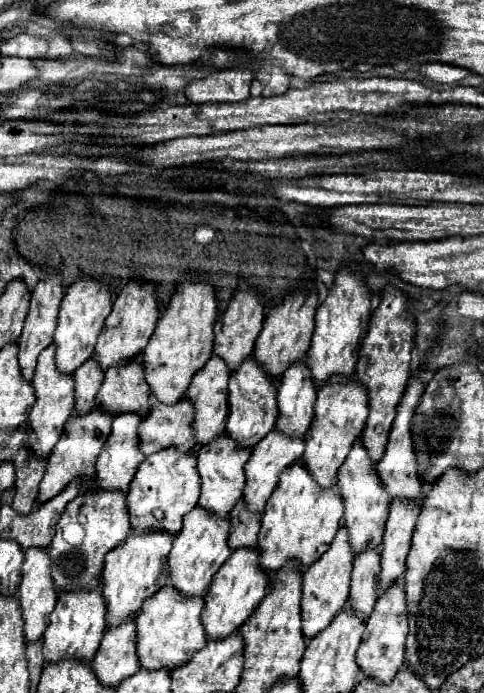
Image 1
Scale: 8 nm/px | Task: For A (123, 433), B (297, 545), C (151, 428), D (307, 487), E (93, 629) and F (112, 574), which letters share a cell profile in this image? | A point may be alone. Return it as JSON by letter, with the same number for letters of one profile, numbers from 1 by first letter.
{"A":1,"B":2,"C":3,"D":2,"E":4,"F":5}

